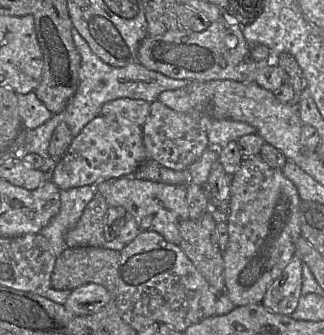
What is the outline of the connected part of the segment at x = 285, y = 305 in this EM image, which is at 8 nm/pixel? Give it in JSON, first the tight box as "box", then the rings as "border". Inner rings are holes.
{"box":[262,255,303,316],"border":[[[294,255],[288,265],[268,287],[262,304],[268,310],[290,316],[297,307],[302,288],[303,261]]]}

